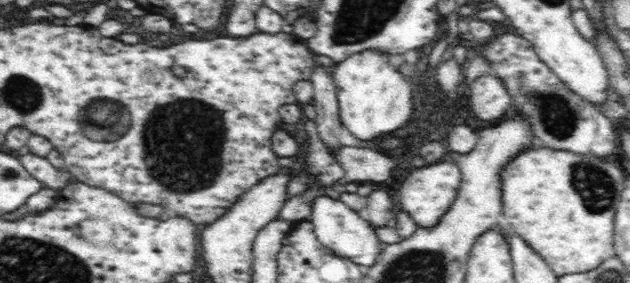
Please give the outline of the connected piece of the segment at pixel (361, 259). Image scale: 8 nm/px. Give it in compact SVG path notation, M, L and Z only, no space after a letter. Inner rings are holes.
M328 195L316 196L311 206L311 219L318 240L338 256L350 259L356 264L372 266L383 251L381 241L376 236L374 226L362 219L357 212L351 210L340 199Z

